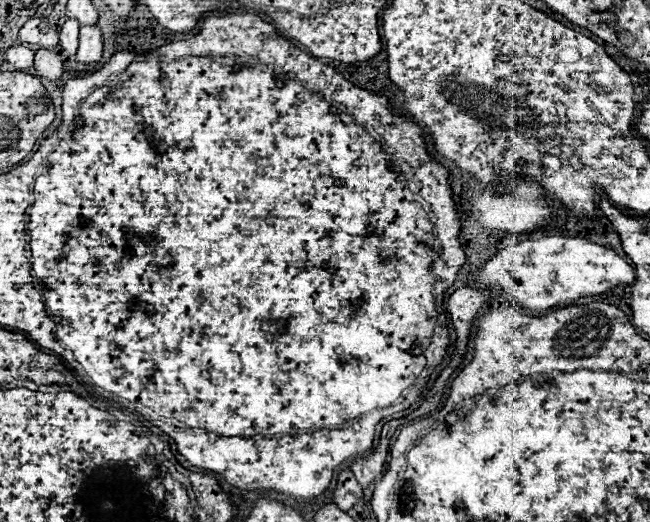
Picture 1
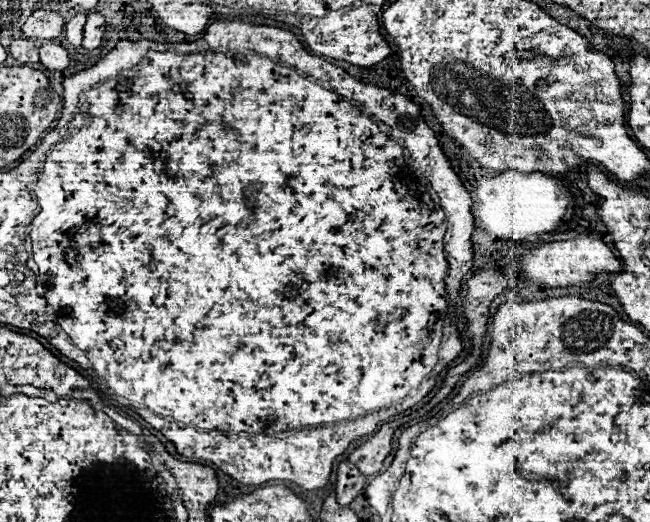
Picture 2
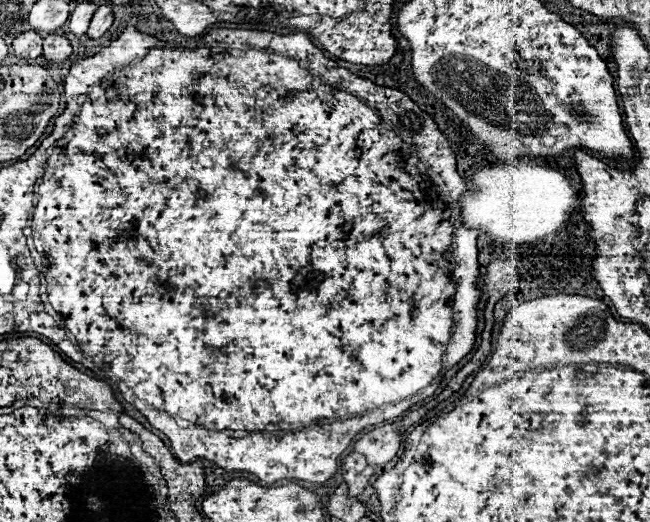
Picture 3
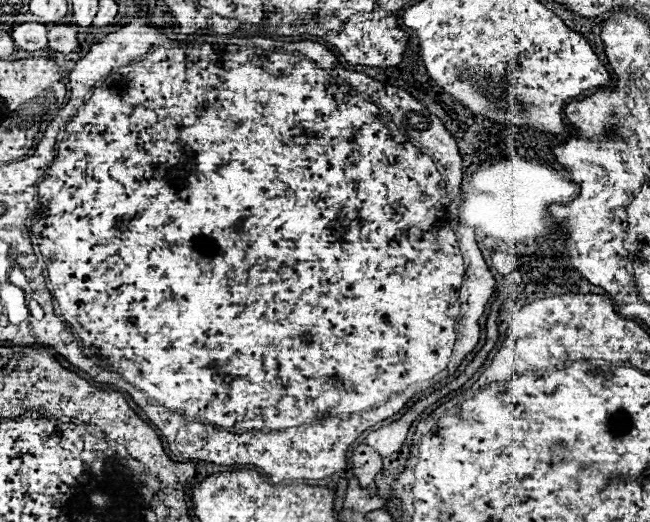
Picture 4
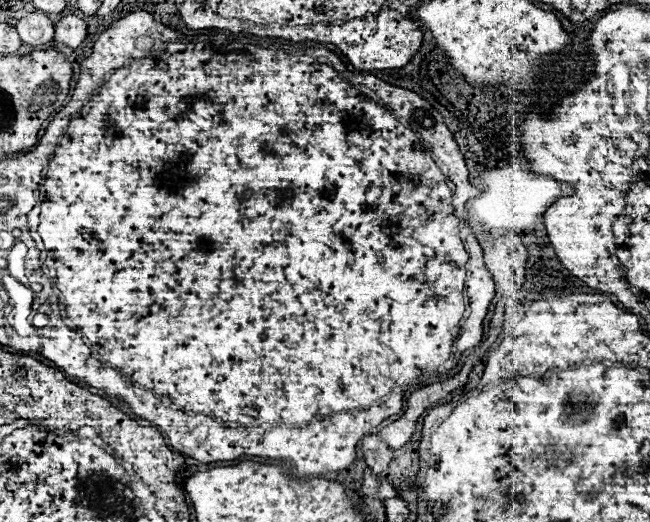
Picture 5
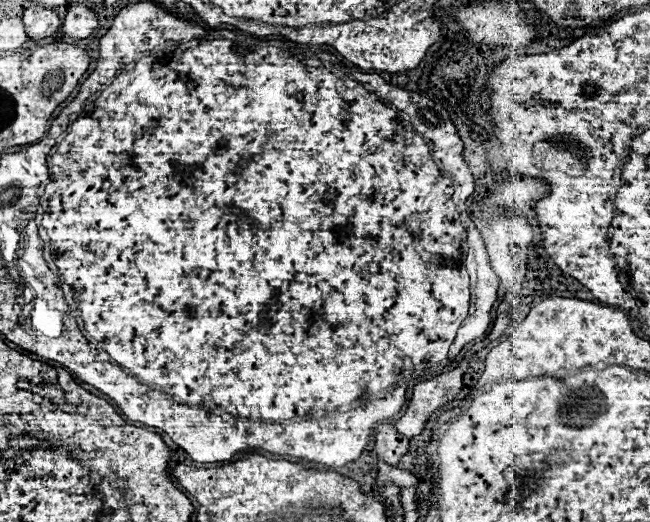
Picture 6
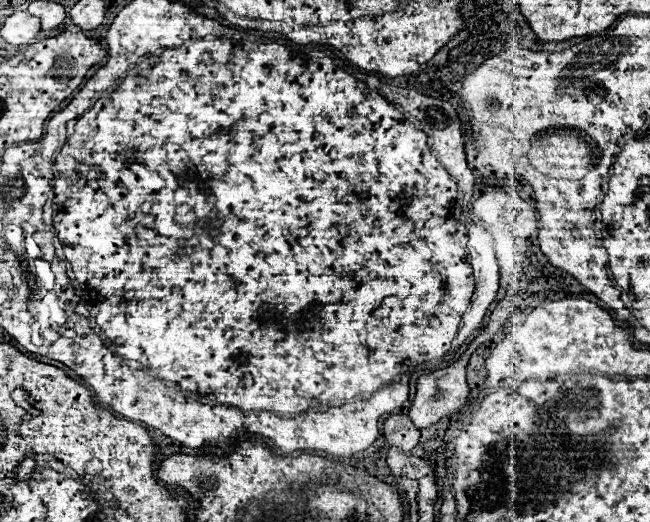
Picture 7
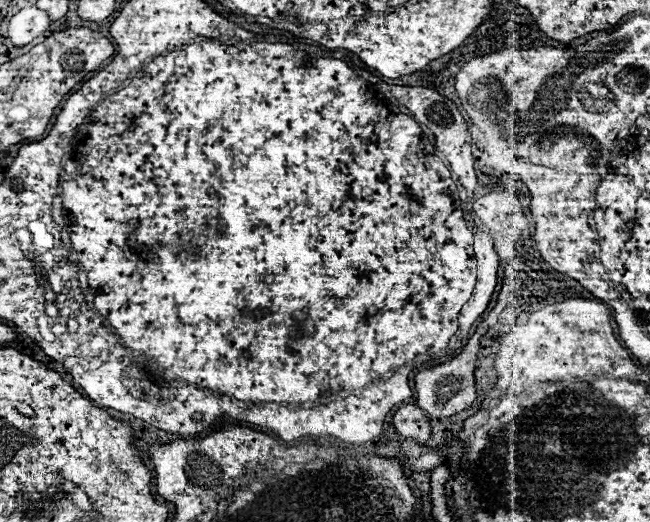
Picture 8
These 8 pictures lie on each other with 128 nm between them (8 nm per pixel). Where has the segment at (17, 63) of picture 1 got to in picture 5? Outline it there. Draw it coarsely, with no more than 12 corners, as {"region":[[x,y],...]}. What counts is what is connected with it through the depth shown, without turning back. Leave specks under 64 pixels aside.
{"region":[[42,12],[24,14],[16,30],[24,44],[54,40],[54,22]]}

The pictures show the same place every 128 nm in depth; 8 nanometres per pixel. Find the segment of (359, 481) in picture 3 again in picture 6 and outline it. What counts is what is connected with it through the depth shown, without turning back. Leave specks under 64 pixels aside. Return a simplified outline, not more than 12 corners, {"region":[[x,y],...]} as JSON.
{"region":[[394,424],[376,430],[376,454],[398,464],[408,452],[410,438]]}

